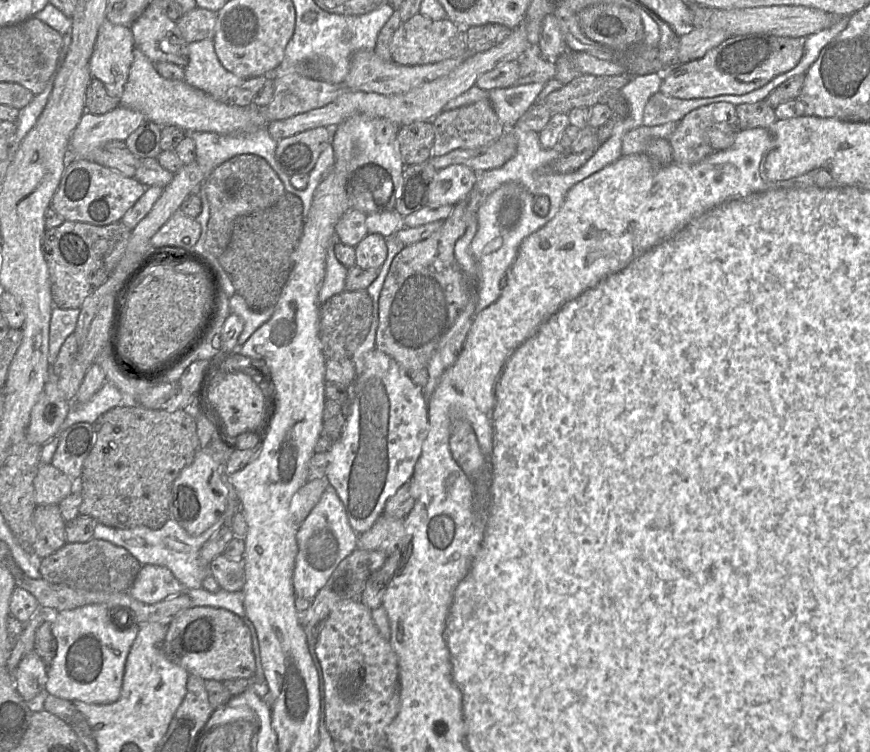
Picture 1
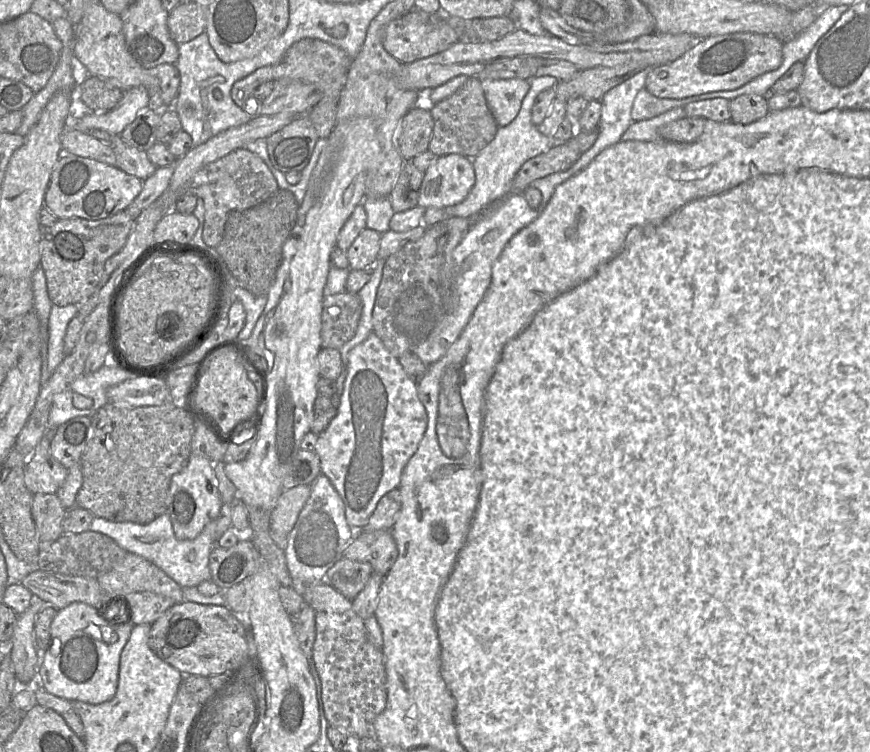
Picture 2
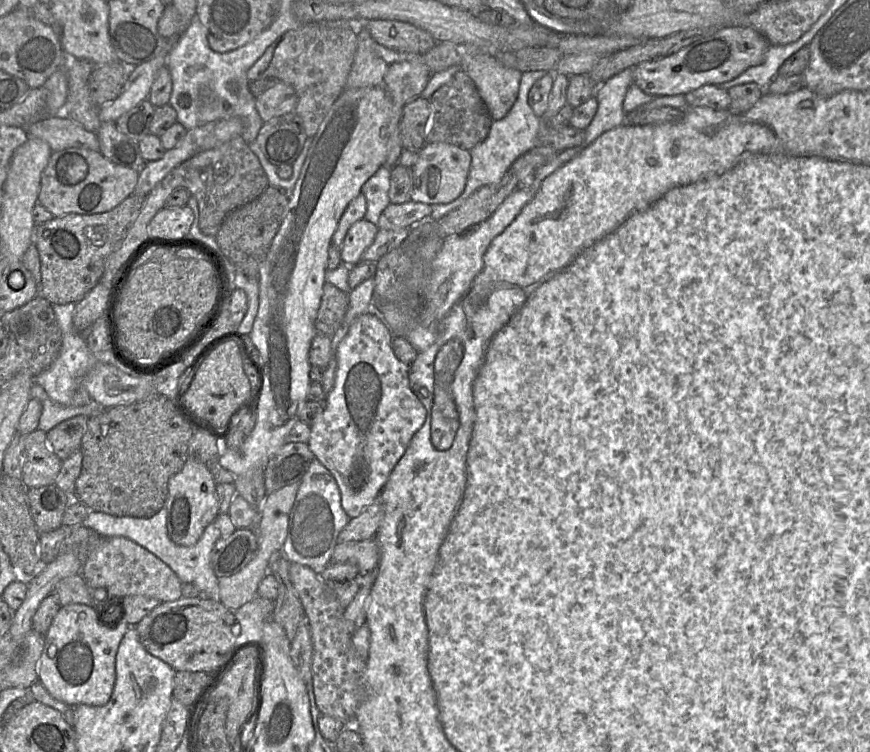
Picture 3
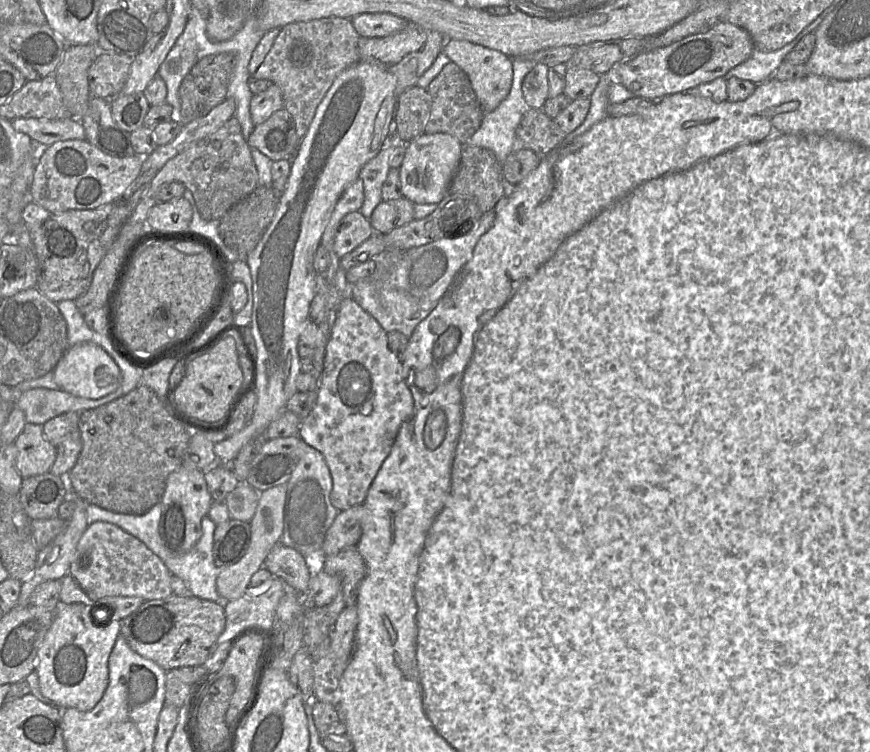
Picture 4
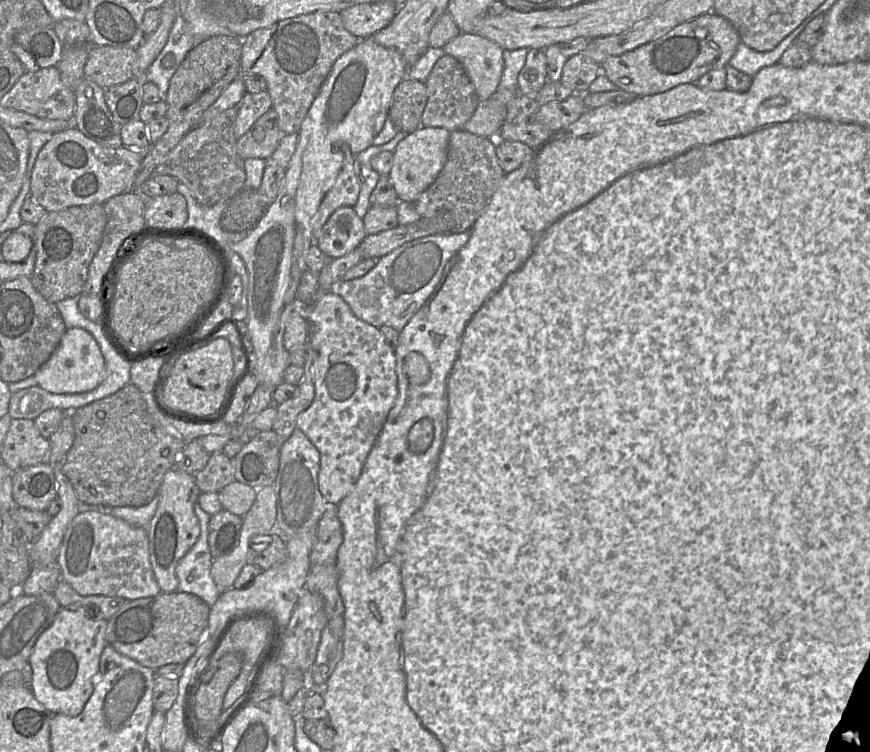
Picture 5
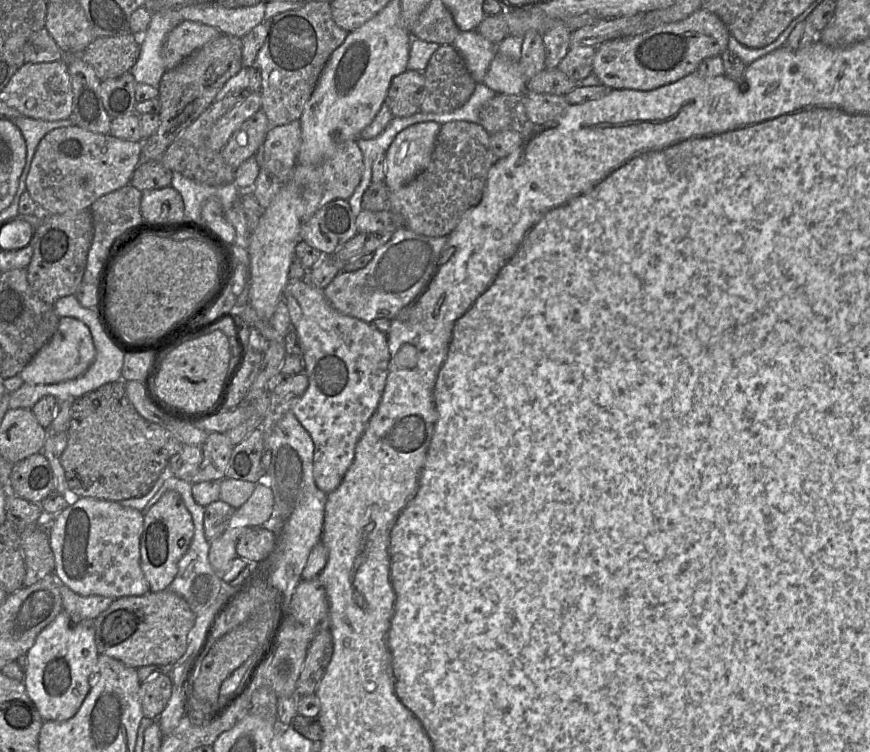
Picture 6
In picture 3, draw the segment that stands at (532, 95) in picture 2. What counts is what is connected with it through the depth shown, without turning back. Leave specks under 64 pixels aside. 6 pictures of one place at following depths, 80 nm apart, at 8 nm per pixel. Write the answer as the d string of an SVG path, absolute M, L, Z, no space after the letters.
M547 71L522 73L517 99L508 114L500 120L493 120L486 139L469 151L471 166L464 193L451 203L431 205L431 218L440 219L455 210L466 201L468 196L484 186L498 186L512 164L519 157L538 146L538 134L542 119L537 117L530 107L528 93L534 83L546 73Z

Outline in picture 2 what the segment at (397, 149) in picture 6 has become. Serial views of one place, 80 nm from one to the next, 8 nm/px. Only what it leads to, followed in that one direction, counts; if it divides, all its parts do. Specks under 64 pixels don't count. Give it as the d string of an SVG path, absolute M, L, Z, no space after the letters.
M451 153L437 157L424 172L418 205L446 208L461 203L475 184L472 160Z

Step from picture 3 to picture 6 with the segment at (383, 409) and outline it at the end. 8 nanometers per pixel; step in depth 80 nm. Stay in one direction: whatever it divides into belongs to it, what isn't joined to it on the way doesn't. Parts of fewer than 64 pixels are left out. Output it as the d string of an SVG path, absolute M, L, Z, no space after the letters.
M290 278L283 291L283 299L289 311L293 330L296 331L297 336L300 339L300 345L302 349L301 359L303 361L303 373L308 378L308 387L304 394L298 399L296 399L292 404L292 412L294 413L296 419L300 422L300 424L312 438L312 441L315 446L313 460L313 477L317 487L326 495L328 495L334 490L336 490L341 484L347 470L349 469L354 460L356 445L361 436L363 435L369 420L376 411L381 400L382 393L386 385L390 362L390 353L387 337L384 333L373 327L371 324L337 311L325 297L323 289L315 287L307 280Z

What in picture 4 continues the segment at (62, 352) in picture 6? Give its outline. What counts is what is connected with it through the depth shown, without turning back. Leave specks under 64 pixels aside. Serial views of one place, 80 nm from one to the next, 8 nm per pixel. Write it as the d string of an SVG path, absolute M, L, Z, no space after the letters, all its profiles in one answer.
M85 342L69 347L53 369L59 390L74 396L100 399L115 392L121 385L122 375L114 360L97 344Z

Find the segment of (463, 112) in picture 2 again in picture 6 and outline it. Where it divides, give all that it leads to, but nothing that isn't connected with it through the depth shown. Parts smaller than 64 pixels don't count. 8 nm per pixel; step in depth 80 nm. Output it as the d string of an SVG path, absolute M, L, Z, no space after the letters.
M452 44L440 45L431 56L424 72L425 96L420 106L423 113L449 113L463 106L472 96L476 82L462 55Z

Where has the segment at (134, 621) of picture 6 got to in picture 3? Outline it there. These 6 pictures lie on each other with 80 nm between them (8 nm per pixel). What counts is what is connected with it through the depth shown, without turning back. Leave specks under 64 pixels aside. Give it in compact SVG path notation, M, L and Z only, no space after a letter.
M206 597L162 602L136 624L135 629L146 651L176 672L220 672L244 649L242 644L236 644L241 629L234 611Z

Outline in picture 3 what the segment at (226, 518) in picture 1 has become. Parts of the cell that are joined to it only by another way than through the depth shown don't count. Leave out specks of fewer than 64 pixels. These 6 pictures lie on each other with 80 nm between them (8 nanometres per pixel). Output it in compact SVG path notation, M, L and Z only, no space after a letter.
M165 508L148 519L116 517L102 512L89 511L83 525L104 538L124 537L135 542L165 563L181 583L192 584L197 587L202 596L219 602L218 579L211 567L211 552L215 542L221 537L219 528L215 523L211 523L193 546L178 546L168 536L166 519Z

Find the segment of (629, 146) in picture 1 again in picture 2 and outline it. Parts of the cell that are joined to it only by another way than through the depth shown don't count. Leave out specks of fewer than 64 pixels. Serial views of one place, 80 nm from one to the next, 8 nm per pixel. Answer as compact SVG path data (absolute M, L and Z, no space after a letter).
M684 107L671 109L657 117L633 121L622 136L622 140L630 141L657 141L661 140L660 128L662 125L676 121L686 116Z

